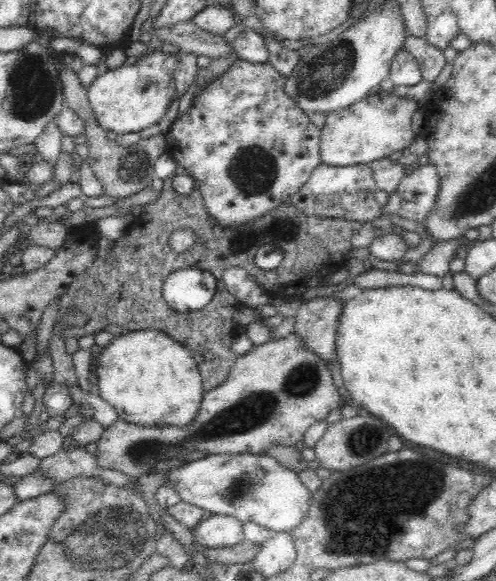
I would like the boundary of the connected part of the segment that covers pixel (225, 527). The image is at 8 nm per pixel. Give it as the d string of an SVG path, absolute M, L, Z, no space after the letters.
M207 514L193 529L193 534L199 544L208 548L233 547L245 541L242 522L220 514Z

